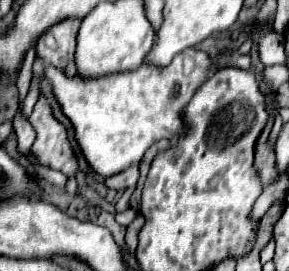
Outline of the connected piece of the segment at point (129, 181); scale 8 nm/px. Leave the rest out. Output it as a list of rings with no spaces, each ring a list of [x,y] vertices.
[[[135,165],[135,167],[127,167],[127,171],[121,171],[121,173],[113,175],[113,177],[107,177],[105,187],[121,191],[121,189],[127,189],[127,187],[135,187],[137,179],[139,179],[139,169]]]

